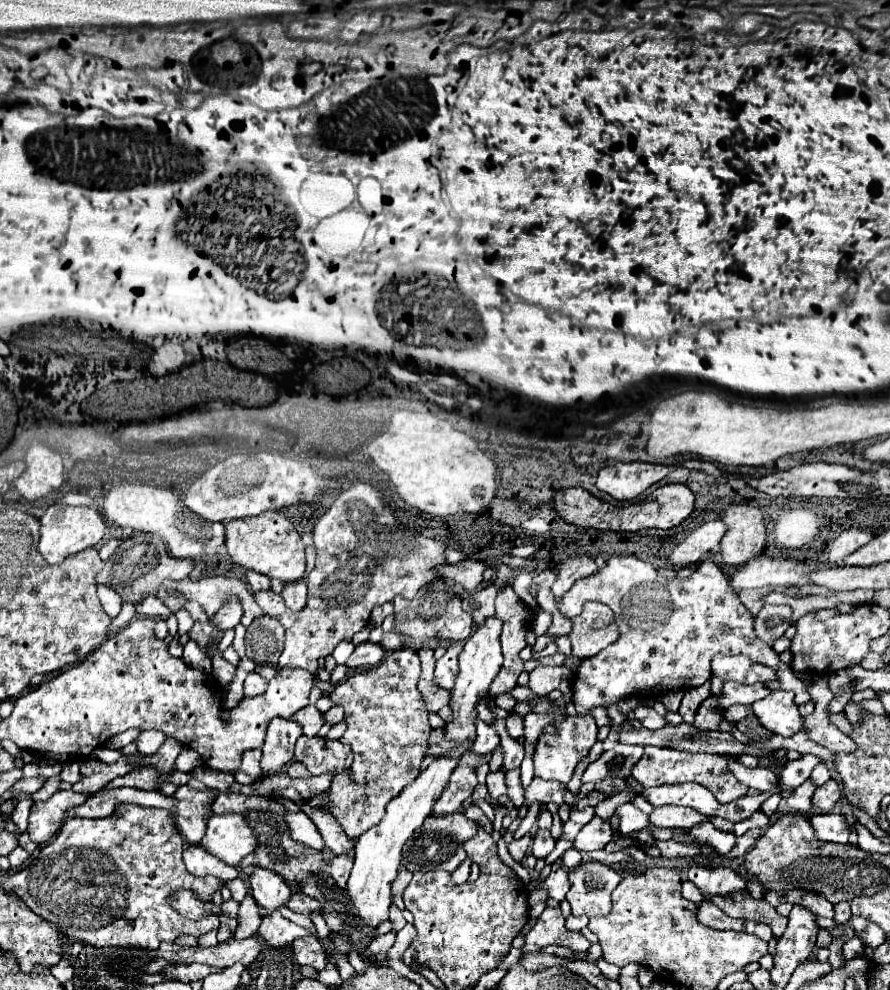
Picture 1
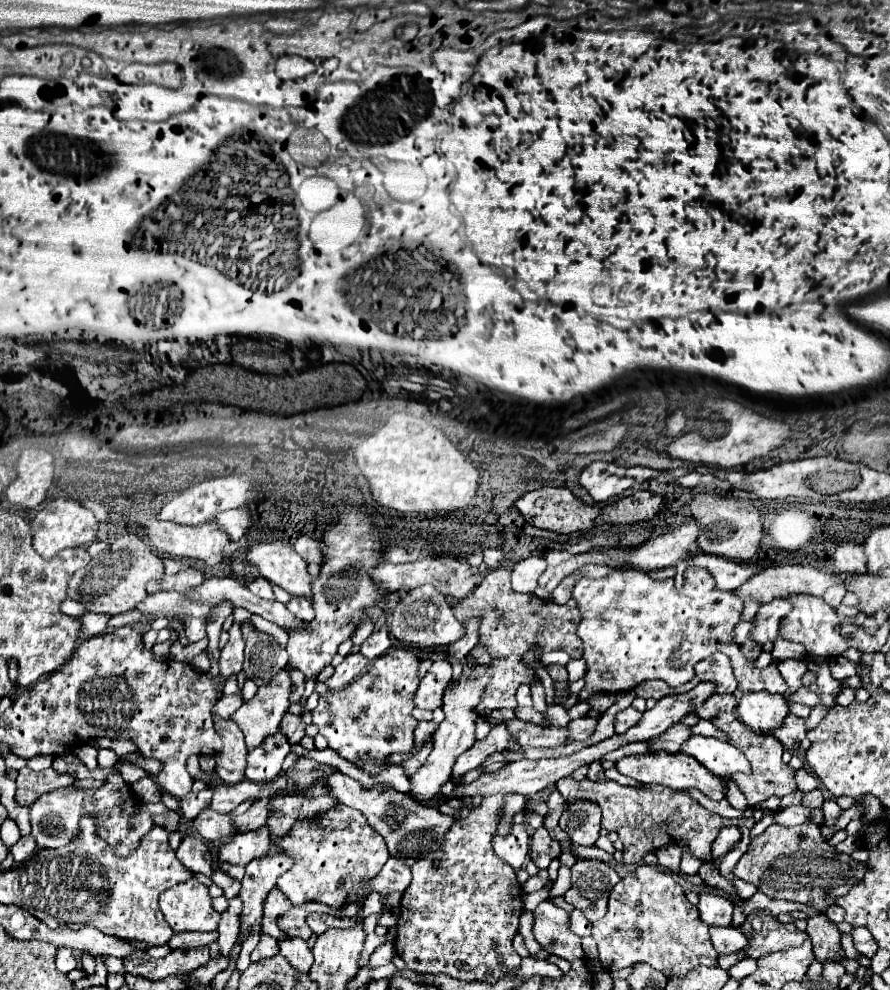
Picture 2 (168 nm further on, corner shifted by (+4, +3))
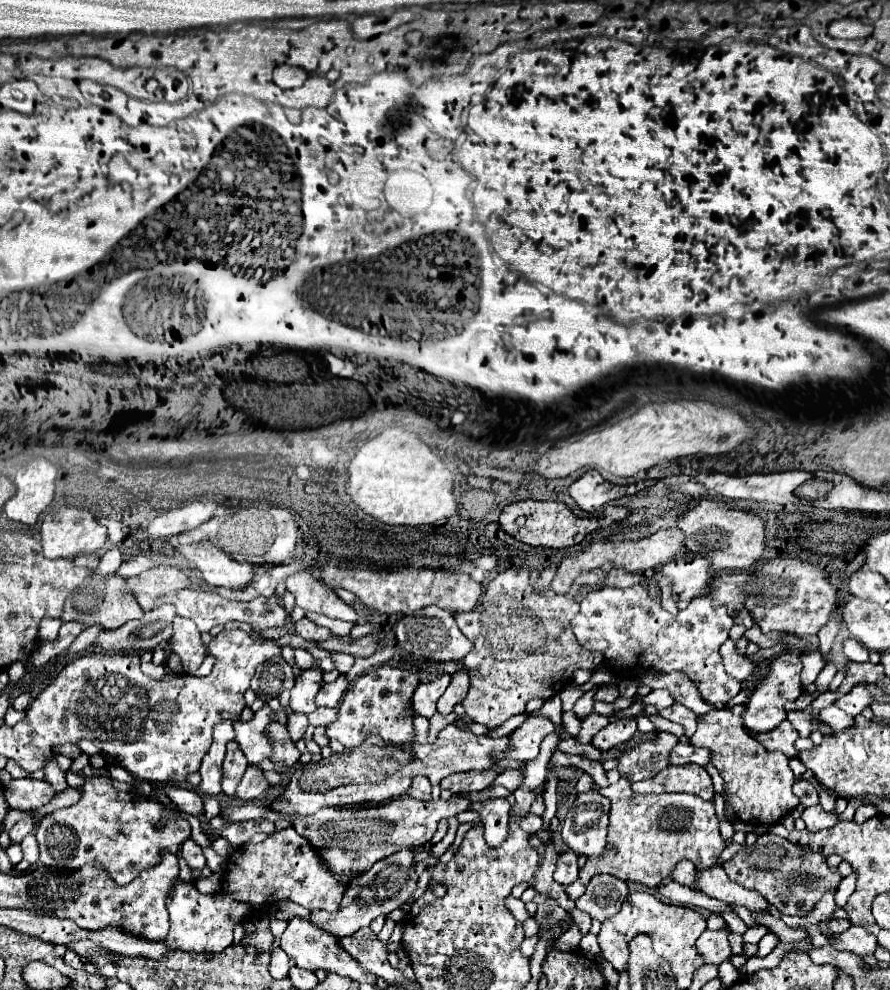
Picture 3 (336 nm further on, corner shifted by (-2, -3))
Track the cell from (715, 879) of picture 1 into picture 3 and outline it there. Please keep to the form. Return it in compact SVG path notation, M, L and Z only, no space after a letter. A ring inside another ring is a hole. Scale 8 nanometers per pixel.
M728 926L720 928L716 932L706 930L706 932L700 934L700 938L696 940L696 948L704 956L706 964L720 964L720 962L724 962L724 960L728 960L732 956L728 936L730 936Z

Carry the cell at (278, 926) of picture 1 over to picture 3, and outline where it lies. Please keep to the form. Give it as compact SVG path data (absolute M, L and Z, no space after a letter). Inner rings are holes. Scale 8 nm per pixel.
M410 850L394 852L392 856L386 856L384 860L378 860L368 872L364 872L360 878L354 878L354 882L348 886L342 908L336 912L324 912L316 910L310 914L310 922L314 922L318 928L324 928L324 932L332 932L332 936L348 936L356 932L358 928L370 926L370 922L380 914L390 914L392 910L400 908L414 892L418 876L414 874L414 858Z

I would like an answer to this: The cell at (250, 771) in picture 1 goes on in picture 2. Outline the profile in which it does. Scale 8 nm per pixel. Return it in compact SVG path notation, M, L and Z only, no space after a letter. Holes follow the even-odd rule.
M214 716L216 732L222 738L222 750L216 754L216 774L224 784L242 782L242 770L246 766L246 744L242 730L232 720Z

